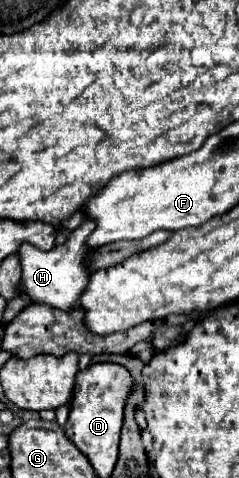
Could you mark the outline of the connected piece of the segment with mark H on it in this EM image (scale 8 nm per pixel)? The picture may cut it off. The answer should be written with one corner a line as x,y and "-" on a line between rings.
88,218
70,234
70,238
62,246
54,246
48,252
32,248
32,246
20,248
20,262
22,262
20,296
26,296
32,304
46,304
62,312
72,312
80,304
80,298
86,292
88,280
92,276
90,256
94,248
90,248
86,240
94,228
96,228
96,220

